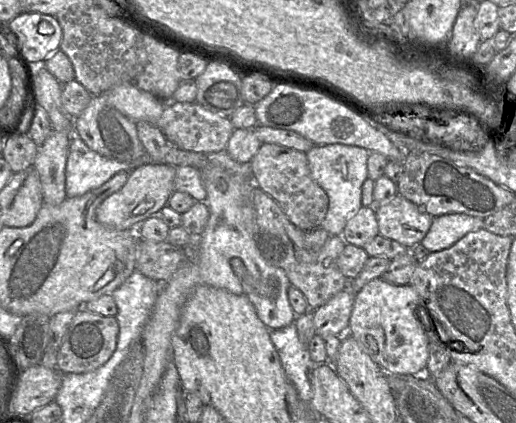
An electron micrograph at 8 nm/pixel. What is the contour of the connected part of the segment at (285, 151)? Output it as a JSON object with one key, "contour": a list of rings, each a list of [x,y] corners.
{"contour":[[[263,143],[251,160],[251,170],[256,185],[279,204],[296,227],[310,231],[321,226],[328,211],[329,198],[312,178],[306,153],[278,144]]]}

